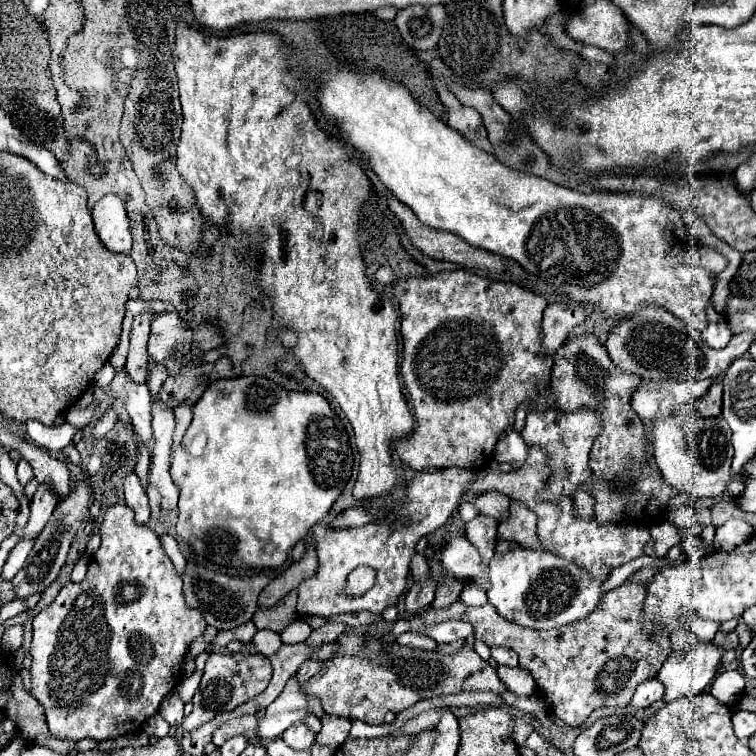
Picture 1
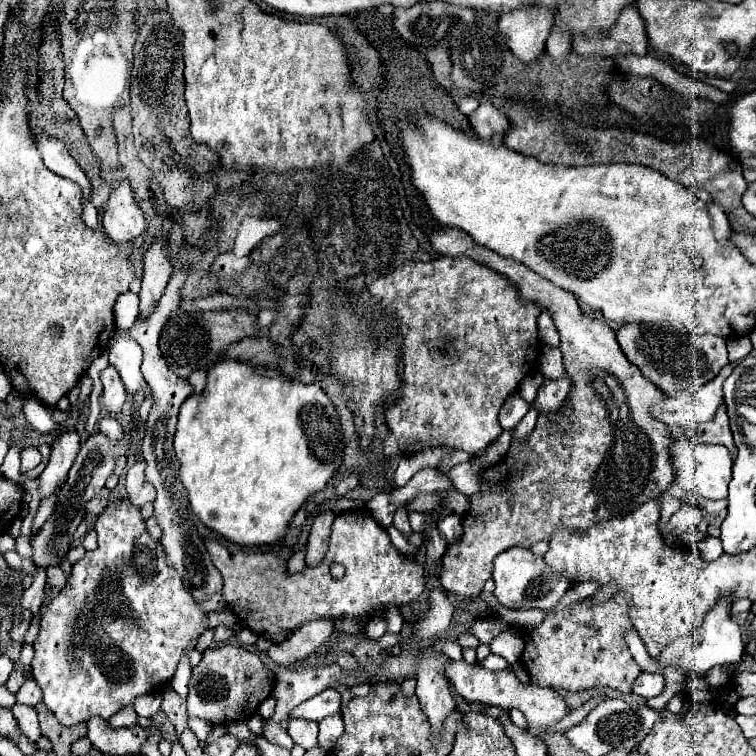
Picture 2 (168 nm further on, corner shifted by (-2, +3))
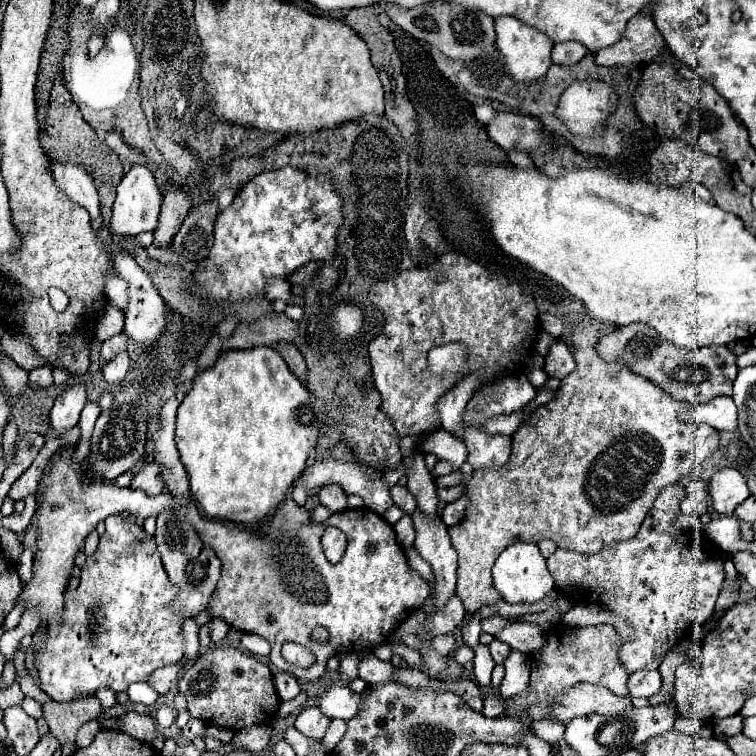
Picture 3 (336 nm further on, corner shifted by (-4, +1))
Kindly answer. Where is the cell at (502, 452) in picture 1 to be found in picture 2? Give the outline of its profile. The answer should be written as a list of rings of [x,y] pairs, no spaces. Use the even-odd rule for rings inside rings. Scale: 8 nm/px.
[[[513,394],[507,398],[499,413],[499,422],[503,430],[513,431],[515,426],[523,420],[523,416],[529,412],[529,404],[519,396]]]

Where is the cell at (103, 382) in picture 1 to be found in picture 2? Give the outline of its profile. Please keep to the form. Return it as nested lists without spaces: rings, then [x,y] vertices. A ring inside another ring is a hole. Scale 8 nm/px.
[[[111,364],[101,372],[101,382],[103,382],[101,404],[109,412],[109,416],[115,416],[117,412],[121,412],[127,394],[125,394],[125,388],[117,370]]]

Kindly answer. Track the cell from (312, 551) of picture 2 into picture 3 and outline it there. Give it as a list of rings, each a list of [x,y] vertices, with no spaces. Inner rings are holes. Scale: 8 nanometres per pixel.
[[[329,484],[329,486],[323,486],[319,492],[317,492],[319,500],[323,506],[327,506],[331,512],[339,512],[339,510],[345,510],[347,508],[347,494],[343,492],[341,486],[337,484]]]

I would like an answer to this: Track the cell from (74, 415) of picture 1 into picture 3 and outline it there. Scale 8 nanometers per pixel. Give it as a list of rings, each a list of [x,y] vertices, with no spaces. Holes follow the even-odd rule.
[[[41,366],[41,368],[35,368],[29,372],[29,384],[33,386],[51,386],[53,384],[53,374],[51,374],[51,368],[49,366]]]

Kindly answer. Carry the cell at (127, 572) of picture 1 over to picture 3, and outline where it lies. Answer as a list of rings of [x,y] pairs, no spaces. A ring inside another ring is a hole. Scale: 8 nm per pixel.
[[[119,514],[105,518],[105,534],[99,538],[95,554],[87,556],[81,568],[79,588],[65,592],[63,622],[49,626],[45,642],[37,648],[35,666],[39,670],[41,690],[57,702],[69,702],[81,692],[93,694],[99,686],[121,692],[133,682],[145,682],[153,670],[179,662],[183,658],[185,638],[181,636],[183,618],[171,608],[175,596],[177,588],[171,586],[165,574],[153,536],[147,536],[143,528]]]

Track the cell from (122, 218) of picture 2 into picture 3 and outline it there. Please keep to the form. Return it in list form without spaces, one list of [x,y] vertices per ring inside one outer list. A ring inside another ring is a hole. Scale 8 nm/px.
[[[133,164],[129,172],[123,176],[121,184],[117,186],[117,198],[115,198],[113,216],[111,216],[111,232],[123,234],[123,236],[137,236],[141,232],[155,230],[161,202],[163,202],[163,196],[155,182],[153,172],[145,164]]]

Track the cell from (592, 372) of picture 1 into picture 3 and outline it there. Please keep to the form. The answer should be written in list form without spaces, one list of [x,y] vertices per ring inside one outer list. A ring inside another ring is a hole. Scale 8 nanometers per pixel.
[[[577,324],[571,334],[577,368],[561,380],[561,388],[551,402],[535,408],[529,420],[521,422],[519,430],[511,436],[513,452],[509,462],[473,472],[467,486],[471,496],[467,516],[449,528],[459,564],[457,596],[469,614],[501,600],[489,572],[497,556],[513,542],[539,542],[549,538],[559,548],[595,554],[605,546],[613,546],[613,542],[629,540],[637,534],[661,488],[683,480],[695,466],[719,450],[719,432],[715,428],[685,418],[693,408],[691,404],[673,400],[665,390],[621,364],[605,362],[595,348],[601,338],[595,328]]]

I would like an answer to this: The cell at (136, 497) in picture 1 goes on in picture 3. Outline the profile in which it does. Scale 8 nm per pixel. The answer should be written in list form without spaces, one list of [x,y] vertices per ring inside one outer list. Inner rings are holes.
[[[147,462],[143,468],[135,474],[131,488],[141,488],[151,496],[157,496],[165,490],[165,482],[161,478],[161,466],[157,462]]]

